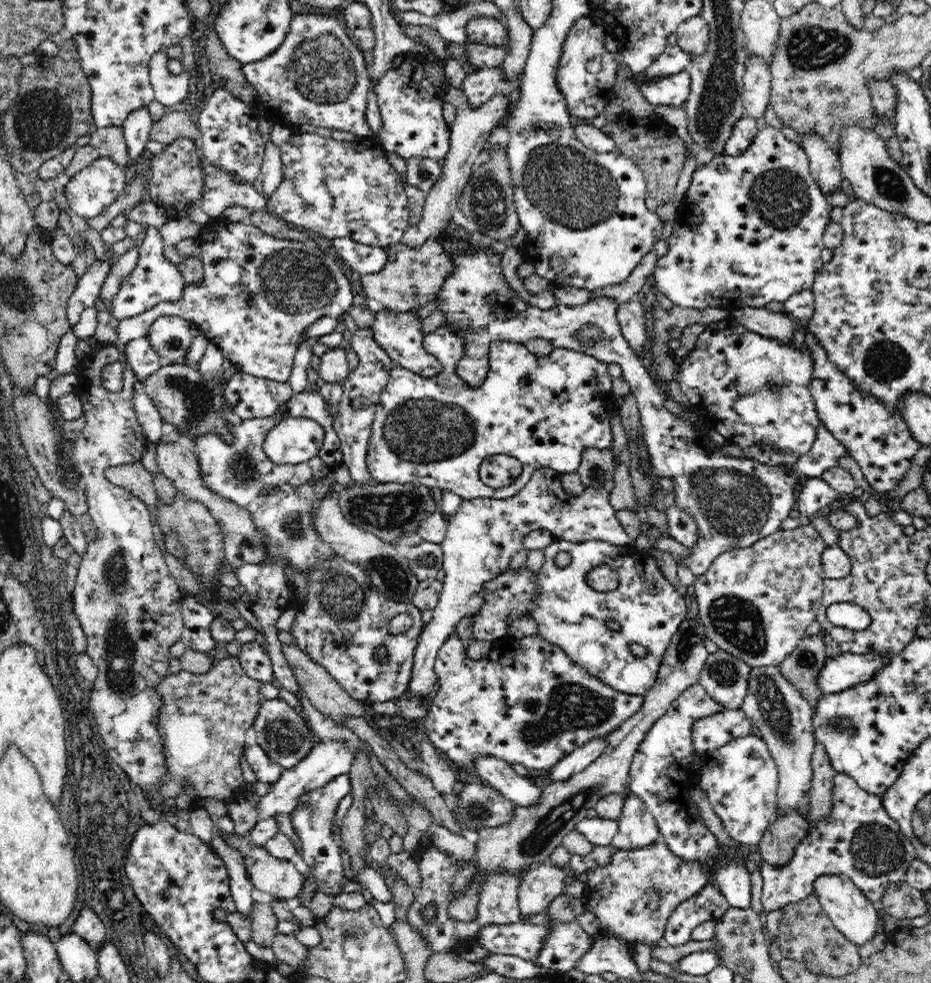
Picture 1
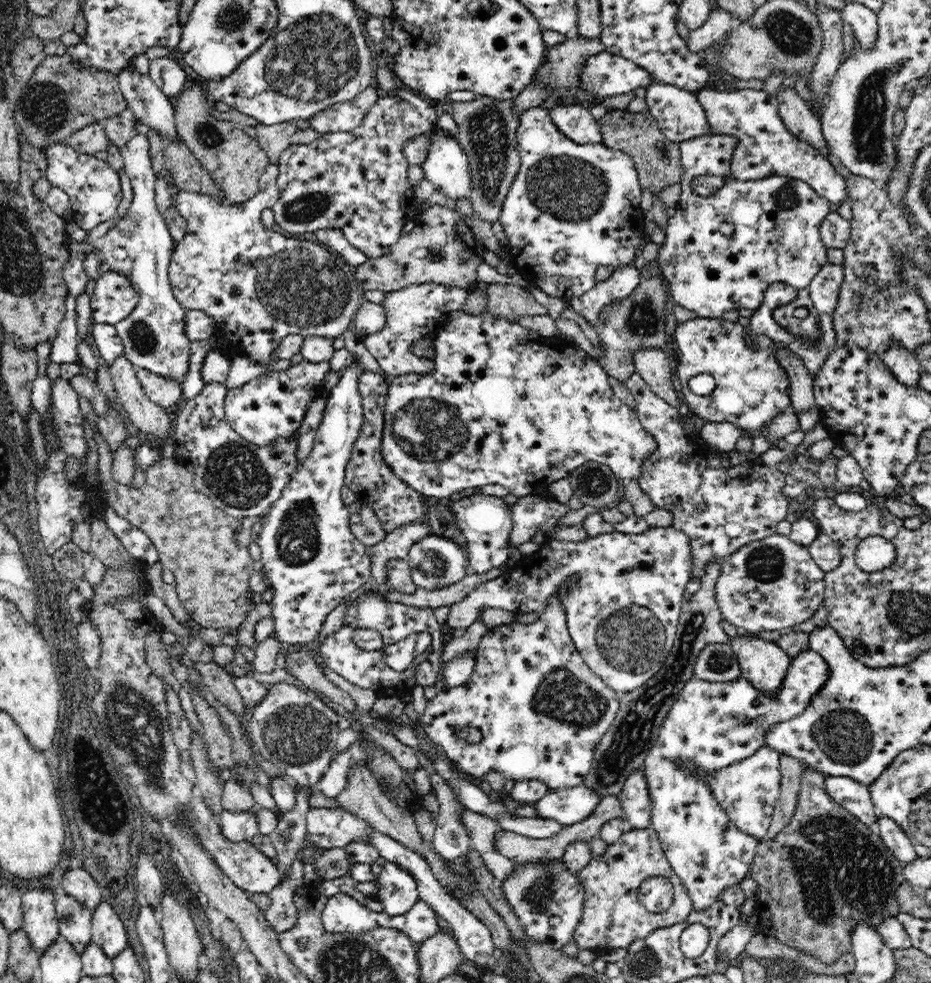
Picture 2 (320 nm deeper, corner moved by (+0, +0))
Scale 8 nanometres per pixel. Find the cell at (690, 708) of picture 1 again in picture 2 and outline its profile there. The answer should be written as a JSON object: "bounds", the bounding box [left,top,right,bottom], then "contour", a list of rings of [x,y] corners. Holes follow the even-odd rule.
{"bounds":[642,649,829,912],"contour":[[[808,649],[798,653],[796,657],[791,658],[790,666],[784,675],[782,684],[775,693],[760,693],[760,691],[758,691],[758,689],[756,689],[756,687],[754,687],[754,685],[744,677],[737,678],[730,682],[708,682],[706,680],[692,678],[686,682],[678,696],[677,702],[674,702],[672,709],[670,709],[669,713],[666,715],[656,742],[654,742],[654,746],[652,746],[650,752],[646,755],[642,771],[644,771],[646,781],[648,781],[652,815],[651,827],[658,833],[663,853],[668,859],[672,870],[680,877],[680,880],[687,888],[688,894],[693,903],[694,911],[701,912],[707,910],[711,904],[718,901],[718,895],[722,891],[725,891],[729,886],[741,883],[742,880],[748,878],[750,863],[754,860],[756,849],[759,845],[758,839],[754,838],[754,836],[750,836],[750,834],[746,834],[746,832],[742,832],[736,825],[734,825],[734,823],[732,823],[725,811],[722,810],[719,802],[712,799],[711,790],[709,789],[707,782],[705,782],[701,776],[730,766],[731,764],[734,764],[734,762],[740,762],[742,759],[748,758],[750,755],[754,754],[758,748],[765,746],[766,739],[764,738],[766,736],[766,732],[768,732],[768,728],[771,728],[774,724],[778,724],[778,722],[786,722],[786,720],[790,720],[790,718],[800,716],[800,714],[810,706],[810,702],[814,697],[814,694],[824,686],[826,679],[829,679],[829,666],[827,665],[827,662],[816,651]]]}

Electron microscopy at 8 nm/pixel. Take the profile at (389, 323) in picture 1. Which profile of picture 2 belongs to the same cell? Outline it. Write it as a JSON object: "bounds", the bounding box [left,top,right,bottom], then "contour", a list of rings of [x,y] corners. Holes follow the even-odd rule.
{"bounds":[364,283,468,376],"contour":[[[436,283],[410,285],[387,293],[382,307],[386,309],[386,324],[374,334],[364,336],[366,348],[374,356],[378,365],[390,376],[416,374],[430,375],[434,370],[435,361],[429,358],[418,358],[412,354],[411,344],[428,334],[436,334],[451,316],[463,308],[468,290],[448,287]]]}

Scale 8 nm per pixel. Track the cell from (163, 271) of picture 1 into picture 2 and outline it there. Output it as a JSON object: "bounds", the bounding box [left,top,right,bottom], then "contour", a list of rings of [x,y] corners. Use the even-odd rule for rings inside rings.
{"bounds":[90,271,139,325],"contour":[[[107,271],[95,281],[90,297],[94,323],[115,325],[126,318],[139,303],[139,294],[127,276]]]}

